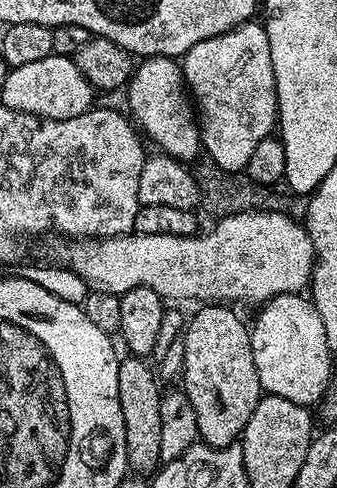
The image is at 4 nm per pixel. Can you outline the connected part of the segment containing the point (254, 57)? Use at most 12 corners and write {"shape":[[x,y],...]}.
{"shape":[[249,21],[182,74],[202,151],[245,170],[277,126],[270,41]]}

